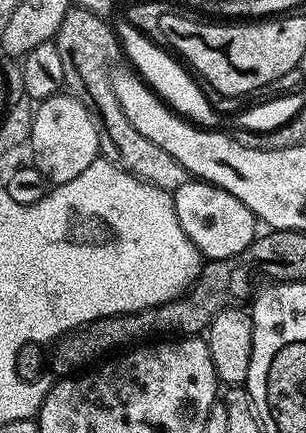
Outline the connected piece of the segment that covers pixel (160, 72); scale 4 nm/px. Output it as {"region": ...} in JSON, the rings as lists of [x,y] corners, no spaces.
{"region":[[[120,19],[120,22],[115,22],[114,28],[121,52],[125,59],[127,57],[129,60],[127,61],[129,66],[136,70],[136,73],[163,98],[168,106],[200,128],[217,128],[219,126],[218,123],[222,121],[222,115],[210,105],[209,100],[199,90],[198,85],[194,83],[194,79],[168,52],[162,51],[149,37],[130,24],[127,19]]]}

